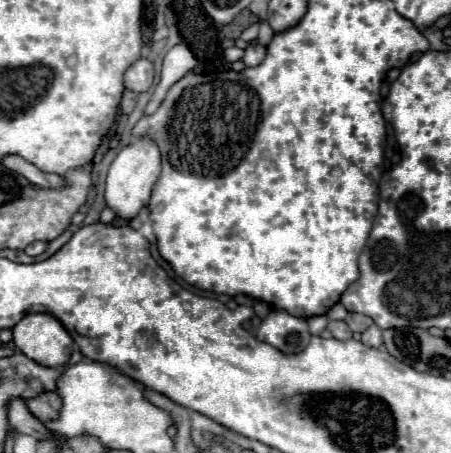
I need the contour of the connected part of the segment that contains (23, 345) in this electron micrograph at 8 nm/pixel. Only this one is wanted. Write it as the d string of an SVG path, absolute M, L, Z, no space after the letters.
M31 312L13 328L13 342L19 352L41 366L65 366L75 348L65 326L51 314Z

